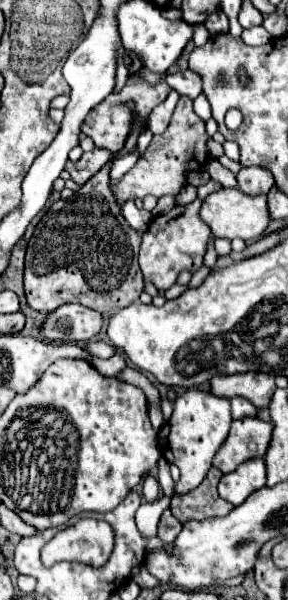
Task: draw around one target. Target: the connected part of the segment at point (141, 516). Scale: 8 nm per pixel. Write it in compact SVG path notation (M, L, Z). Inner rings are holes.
M160 497L154 503L142 503L140 505L140 509L136 511L136 525L142 533L142 537L154 537L156 535L158 519L168 505L170 505L168 497Z

